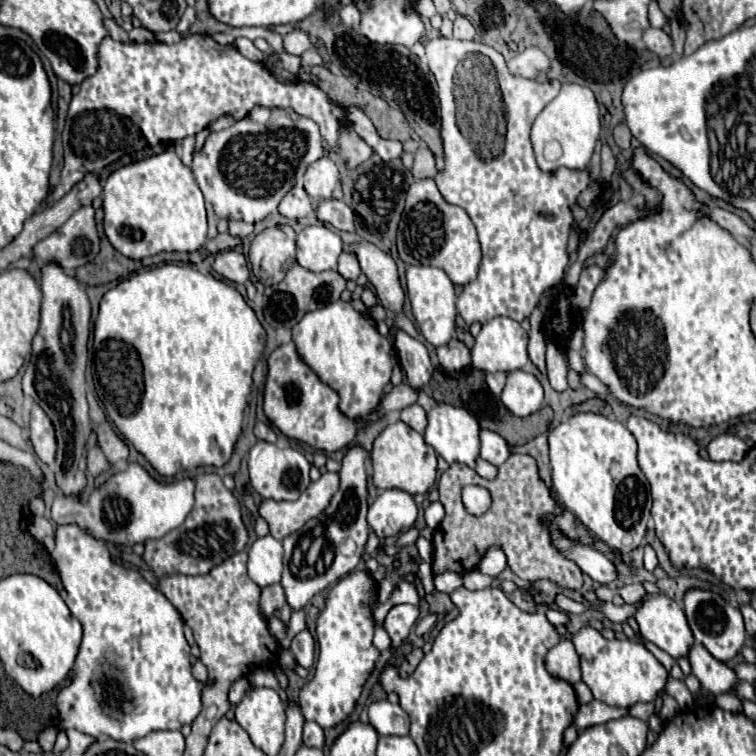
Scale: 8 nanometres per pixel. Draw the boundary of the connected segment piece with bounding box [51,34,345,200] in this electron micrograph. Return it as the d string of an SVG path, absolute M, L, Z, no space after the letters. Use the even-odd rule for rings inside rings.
M191 34L177 44L163 44L163 42L115 42L111 36L105 36L97 50L97 72L81 82L79 92L73 96L73 104L69 104L65 116L65 128L61 132L61 146L63 146L63 170L59 188L53 190L51 200L61 200L87 172L101 172L111 162L119 160L121 156L135 154L147 146L155 146L159 142L177 142L187 136L199 134L209 124L217 122L217 118L233 116L235 120L243 120L251 114L251 108L291 108L299 116L311 118L319 130L323 140L327 140L333 152L339 152L337 138L339 128L345 126L345 110L329 100L329 96L311 82L297 80L297 82L281 82L273 76L271 70L265 68L261 62L251 62L245 58L235 46L231 44L217 44L207 34ZM97 110L99 120L91 122L89 112Z

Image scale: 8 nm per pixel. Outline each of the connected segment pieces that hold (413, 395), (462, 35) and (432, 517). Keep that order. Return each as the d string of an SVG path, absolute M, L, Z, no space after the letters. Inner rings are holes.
M399 384L387 396L383 396L379 410L381 410L381 414L387 414L391 410L403 410L403 408L415 404L417 396L419 396L417 388L413 388L409 384Z
M457 16L453 36L459 40L475 40L475 28L463 16Z
M433 502L427 510L425 510L425 520L427 520L427 526L429 528L437 528L439 522L443 520L445 516L445 510L443 510L443 504L441 502Z

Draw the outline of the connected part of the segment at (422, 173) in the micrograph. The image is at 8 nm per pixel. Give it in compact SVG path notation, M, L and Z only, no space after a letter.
M423 144L417 152L415 152L415 164L411 168L413 178L421 180L421 178L435 178L437 176L437 168L435 168L435 158L429 152L429 148Z

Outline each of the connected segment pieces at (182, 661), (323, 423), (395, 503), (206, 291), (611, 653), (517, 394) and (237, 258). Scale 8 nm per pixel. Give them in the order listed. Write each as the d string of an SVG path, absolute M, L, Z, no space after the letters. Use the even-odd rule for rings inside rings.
M75 524L57 528L51 558L61 576L63 588L69 594L65 604L83 626L75 676L57 694L57 710L63 728L75 728L89 736L109 736L113 740L133 742L155 730L181 730L181 726L193 724L203 708L201 694L207 682L199 682L191 674L191 650L183 636L183 618L177 608L138 570L126 568L109 558L105 542L87 536L87 532ZM103 682L115 682L119 686L121 696L117 704L109 704L103 696Z
M295 342L281 344L277 350L273 350L267 360L267 366L269 372L265 382L263 410L271 424L277 426L285 436L297 438L325 452L341 450L355 438L357 430L361 428L361 422L349 420L339 412L337 392L323 384L317 374L303 362Z
M383 490L383 492L379 492L377 500L369 506L367 524L377 534L379 540L385 540L385 538L401 534L403 528L405 530L411 528L413 522L415 522L415 518L417 518L417 506L415 506L415 500L413 500L411 494L407 494L403 490Z
M163 264L139 274L133 274L131 278L119 282L115 288L105 292L99 308L99 316L95 320L95 340L93 340L93 368L97 376L97 396L105 406L107 416L113 420L117 430L135 446L137 452L141 452L147 462L157 470L157 474L171 478L179 472L179 468L199 468L199 466L225 466L233 454L235 442L241 434L243 424L243 412L247 406L247 398L251 394L251 374L255 364L263 358L265 348L265 330L259 324L255 312L249 308L245 298L229 284L213 278L203 276L201 272L189 268L189 266L175 266L175 264Z
M585 626L573 634L571 642L581 658L583 682L591 688L595 700L601 700L609 706L631 708L637 702L653 702L657 692L665 688L667 672L657 662L657 658L639 642L633 640L605 640L599 630Z
M515 370L507 376L507 384L501 394L501 402L515 416L529 416L543 404L543 388L533 374Z
M239 250L219 252L215 256L213 270L217 274L221 274L223 278L227 278L231 282L237 282L237 284L245 284L249 280L249 266L247 266L245 256Z

